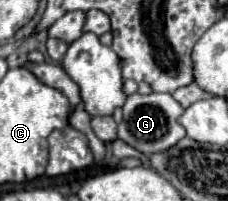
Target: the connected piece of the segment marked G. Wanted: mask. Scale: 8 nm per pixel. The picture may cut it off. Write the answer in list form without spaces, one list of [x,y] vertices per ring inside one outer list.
[[[135,92],[135,94],[127,96],[127,100],[123,104],[123,120],[117,128],[117,138],[127,142],[129,146],[133,146],[135,150],[139,150],[143,154],[169,150],[185,136],[185,130],[179,124],[181,114],[183,114],[183,106],[179,106],[179,102],[171,94],[151,92],[151,94],[143,96],[143,94]]]

